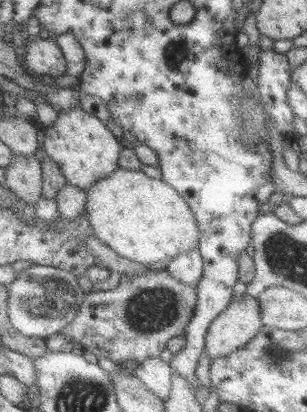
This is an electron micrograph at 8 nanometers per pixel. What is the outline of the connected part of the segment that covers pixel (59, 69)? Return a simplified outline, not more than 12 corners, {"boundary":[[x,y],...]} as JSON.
{"boundary":[[30,37],[24,69],[54,79],[69,75],[60,44]]}

